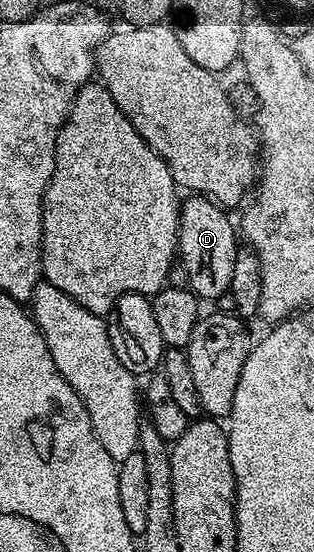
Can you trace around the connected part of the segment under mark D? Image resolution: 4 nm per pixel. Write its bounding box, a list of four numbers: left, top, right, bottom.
[178,194,240,301]

